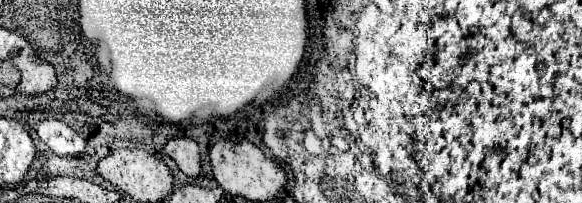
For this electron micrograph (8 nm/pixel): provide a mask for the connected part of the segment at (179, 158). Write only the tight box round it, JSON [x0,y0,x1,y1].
[165,138,201,176]

